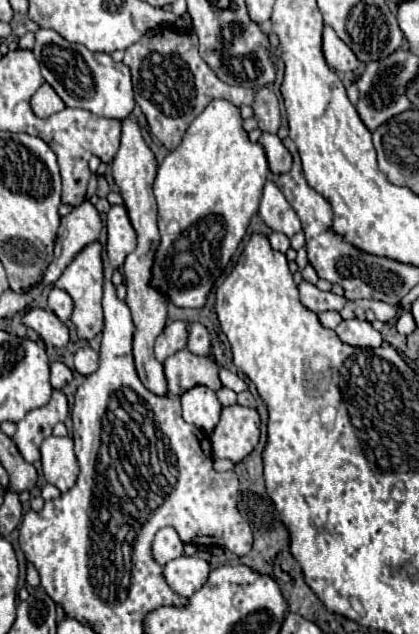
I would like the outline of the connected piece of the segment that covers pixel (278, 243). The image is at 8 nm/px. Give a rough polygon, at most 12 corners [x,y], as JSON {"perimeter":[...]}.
{"perimeter":[[271,233],[271,247],[281,253],[289,249],[285,233]]}

